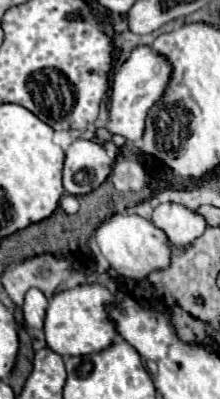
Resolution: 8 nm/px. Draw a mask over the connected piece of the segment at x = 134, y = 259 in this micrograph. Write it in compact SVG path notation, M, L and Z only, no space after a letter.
M126 212L112 214L102 224L98 224L98 228L94 230L94 238L102 256L120 276L142 280L150 272L166 268L170 264L170 246L166 246L166 234L162 234L162 230L158 230L150 220L142 216Z

